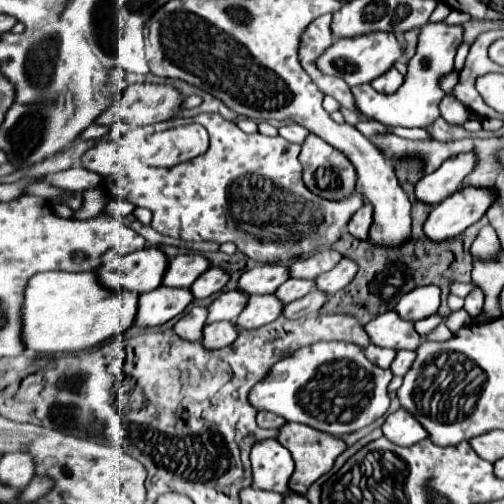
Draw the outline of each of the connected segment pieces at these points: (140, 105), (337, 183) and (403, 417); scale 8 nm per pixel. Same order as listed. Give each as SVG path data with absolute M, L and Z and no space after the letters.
M131 84L105 112L101 112L99 124L111 126L115 122L125 122L131 126L143 126L165 122L181 110L181 104L183 94L169 84Z
M309 136L301 148L299 162L303 166L303 184L319 198L343 200L355 190L355 168L353 164L323 142L319 136Z
M399 408L391 416L387 416L387 420L383 424L383 434L399 446L413 446L429 436L427 430L403 408Z

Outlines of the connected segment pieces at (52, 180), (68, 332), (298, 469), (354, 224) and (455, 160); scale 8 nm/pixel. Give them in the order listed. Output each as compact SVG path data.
M81 166L69 168L47 176L47 182L55 188L61 190L87 190L87 188L97 188L102 184L102 177L99 174L85 170Z
M97 270L91 272L41 272L33 276L23 300L23 342L37 354L77 352L101 344L103 340L127 330L137 316L139 294L111 290L99 282Z
M285 422L285 426L279 428L277 440L291 452L291 456L295 460L295 472L289 480L289 488L299 494L305 494L315 480L319 480L323 474L327 474L333 468L337 456L341 452L345 452L345 448L347 448L347 444L341 438L319 432L319 430L305 426L305 424L295 424L295 422Z
M365 202L349 220L347 230L355 236L355 238L367 238L369 236L369 228L373 222L373 206L369 202Z
M473 152L457 154L441 164L431 174L425 174L421 178L421 184L417 184L415 198L421 198L423 202L429 202L431 206L437 206L447 196L457 192L463 186L463 180L473 172L477 164L477 156Z

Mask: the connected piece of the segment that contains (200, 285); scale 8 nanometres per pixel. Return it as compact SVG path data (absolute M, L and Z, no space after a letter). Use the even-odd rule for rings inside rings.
M211 268L209 272L201 274L201 278L197 278L197 282L193 282L191 290L195 298L207 298L213 296L217 292L221 292L221 288L229 282L229 274L223 268Z

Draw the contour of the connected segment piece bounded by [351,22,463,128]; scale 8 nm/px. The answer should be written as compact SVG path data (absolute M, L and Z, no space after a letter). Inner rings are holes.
M445 22L425 24L419 34L417 54L409 62L409 70L407 70L407 78L405 78L403 86L391 96L379 94L377 90L371 88L371 84L351 88L357 110L363 116L373 118L385 126L425 128L425 126L433 124L439 118L439 102L445 96L445 92L439 88L439 78L453 70L455 50L459 48L461 42L463 42L463 26L449 26Z

